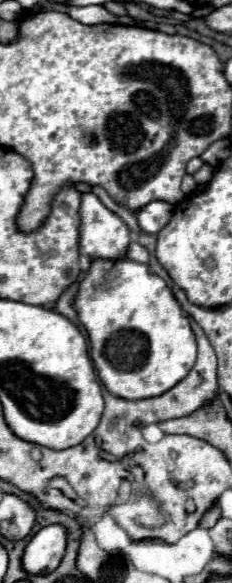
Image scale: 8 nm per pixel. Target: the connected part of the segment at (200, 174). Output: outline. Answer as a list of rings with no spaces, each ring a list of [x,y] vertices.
[[[203,164],[203,166],[193,174],[193,178],[195,178],[197,184],[207,184],[207,182],[211,180],[213,172],[215,172],[215,168],[213,168],[211,164]]]

